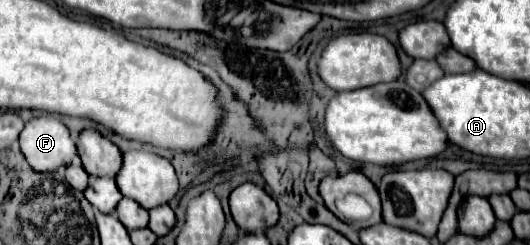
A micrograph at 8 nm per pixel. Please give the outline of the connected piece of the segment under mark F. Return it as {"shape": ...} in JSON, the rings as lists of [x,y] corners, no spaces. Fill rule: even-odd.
{"shape":[[[40,113],[26,123],[20,133],[20,149],[36,171],[54,171],[64,167],[76,155],[70,131],[50,113]]]}

